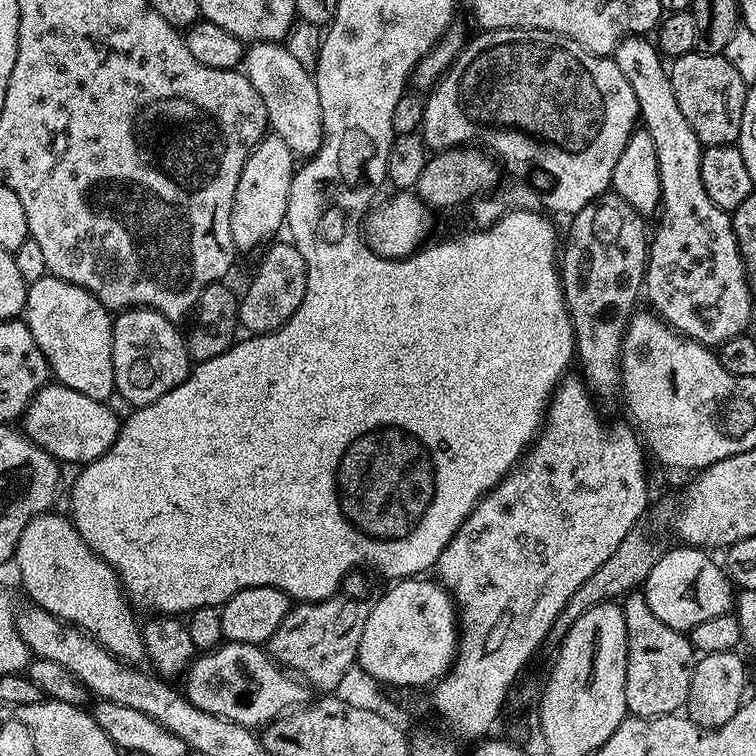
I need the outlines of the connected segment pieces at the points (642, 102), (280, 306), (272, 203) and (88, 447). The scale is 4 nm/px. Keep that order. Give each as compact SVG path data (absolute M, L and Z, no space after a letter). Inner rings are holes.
M626 36L616 47L614 59L626 82L630 82L634 98L638 98L643 131L654 138L654 150L658 150L660 207L655 221L656 233L653 231L650 236L648 267L644 269L646 300L648 296L652 303L649 304L651 311L681 336L689 336L705 346L719 346L730 338L745 335L747 328L744 327L752 320L754 292L748 286L748 275L738 250L732 217L710 202L710 194L706 194L706 186L702 186L702 145L674 99L674 86L670 86L669 69L663 64L665 61L659 47L644 36Z
M290 242L284 244L271 243L252 276L244 296L239 297L240 322L239 327L244 328L245 333L266 336L269 332L278 331L288 319L302 306L302 298L306 294L306 258L298 254L298 250Z
M266 134L254 146L242 166L238 186L234 190L234 202L228 210L228 235L237 253L244 254L259 244L267 245L276 231L283 229L290 202L290 182L298 160L293 152L275 134Z
M49 382L36 391L24 411L22 431L58 462L83 466L102 458L118 438L122 420L108 407L112 406L102 400L86 398L86 394L78 394L78 390L70 390L65 384Z

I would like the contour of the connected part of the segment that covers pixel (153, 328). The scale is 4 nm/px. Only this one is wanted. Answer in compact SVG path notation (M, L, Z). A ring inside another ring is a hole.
M125 308L112 321L112 357L114 358L114 382L116 392L124 400L129 400L132 406L152 404L162 394L174 390L186 379L190 371L188 345L183 331L179 332L177 325L168 320L158 310L149 308Z

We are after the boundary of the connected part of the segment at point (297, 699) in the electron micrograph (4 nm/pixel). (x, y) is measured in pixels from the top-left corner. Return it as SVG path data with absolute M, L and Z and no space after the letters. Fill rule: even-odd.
M224 642L218 648L197 655L193 659L191 668L186 673L184 682L184 688L182 687L183 695L194 706L198 706L198 710L206 710L210 714L221 716L230 722L241 724L243 728L253 730L263 729L271 724L273 720L277 720L279 716L283 716L289 710L303 705L309 699L309 689L295 675L289 674L285 669L281 668L268 655L267 651L258 644Z

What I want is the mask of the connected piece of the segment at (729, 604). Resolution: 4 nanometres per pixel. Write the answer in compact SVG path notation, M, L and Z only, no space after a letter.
M679 546L665 551L658 558L654 570L644 579L642 591L650 610L662 618L666 626L682 633L691 632L698 622L718 618L718 614L732 612L734 608L734 588L727 571L711 560L703 548Z

